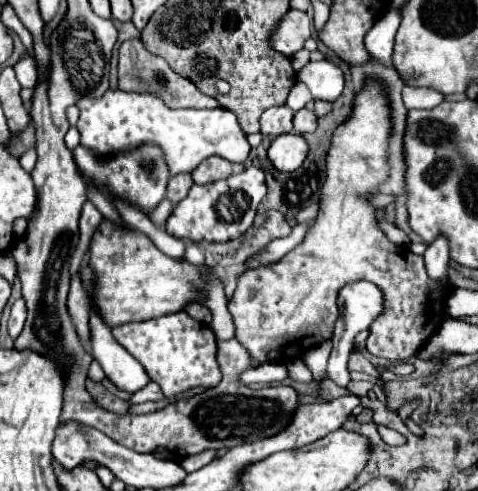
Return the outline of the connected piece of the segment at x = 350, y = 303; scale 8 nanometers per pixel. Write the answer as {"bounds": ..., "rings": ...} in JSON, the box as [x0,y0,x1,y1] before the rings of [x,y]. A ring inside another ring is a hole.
{"bounds":[328,281,384,387],"rings":[[[356,281],[352,285],[346,285],[342,291],[340,291],[340,297],[338,297],[338,305],[342,309],[340,313],[340,319],[336,321],[336,331],[334,331],[334,347],[332,347],[332,353],[330,353],[330,359],[328,359],[328,377],[340,385],[340,387],[346,387],[350,383],[350,371],[348,371],[348,357],[350,357],[350,351],[352,351],[352,341],[356,337],[356,333],[368,329],[368,325],[384,311],[384,295],[382,291],[374,285],[374,283],[368,283],[368,281]]]}

